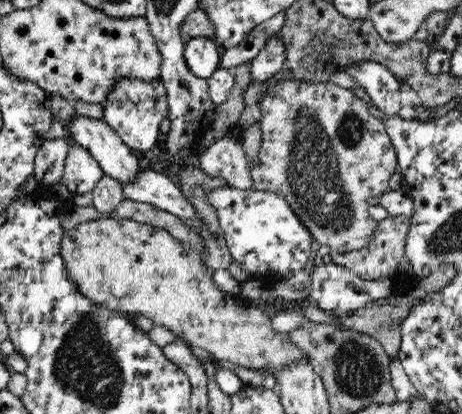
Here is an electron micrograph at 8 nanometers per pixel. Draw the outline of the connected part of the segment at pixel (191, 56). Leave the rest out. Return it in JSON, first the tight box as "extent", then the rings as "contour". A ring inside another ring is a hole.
{"extent":[184,37,221,80],"contour":[[[196,37],[185,45],[184,59],[194,75],[207,80],[219,68],[221,54],[214,39]]]}

